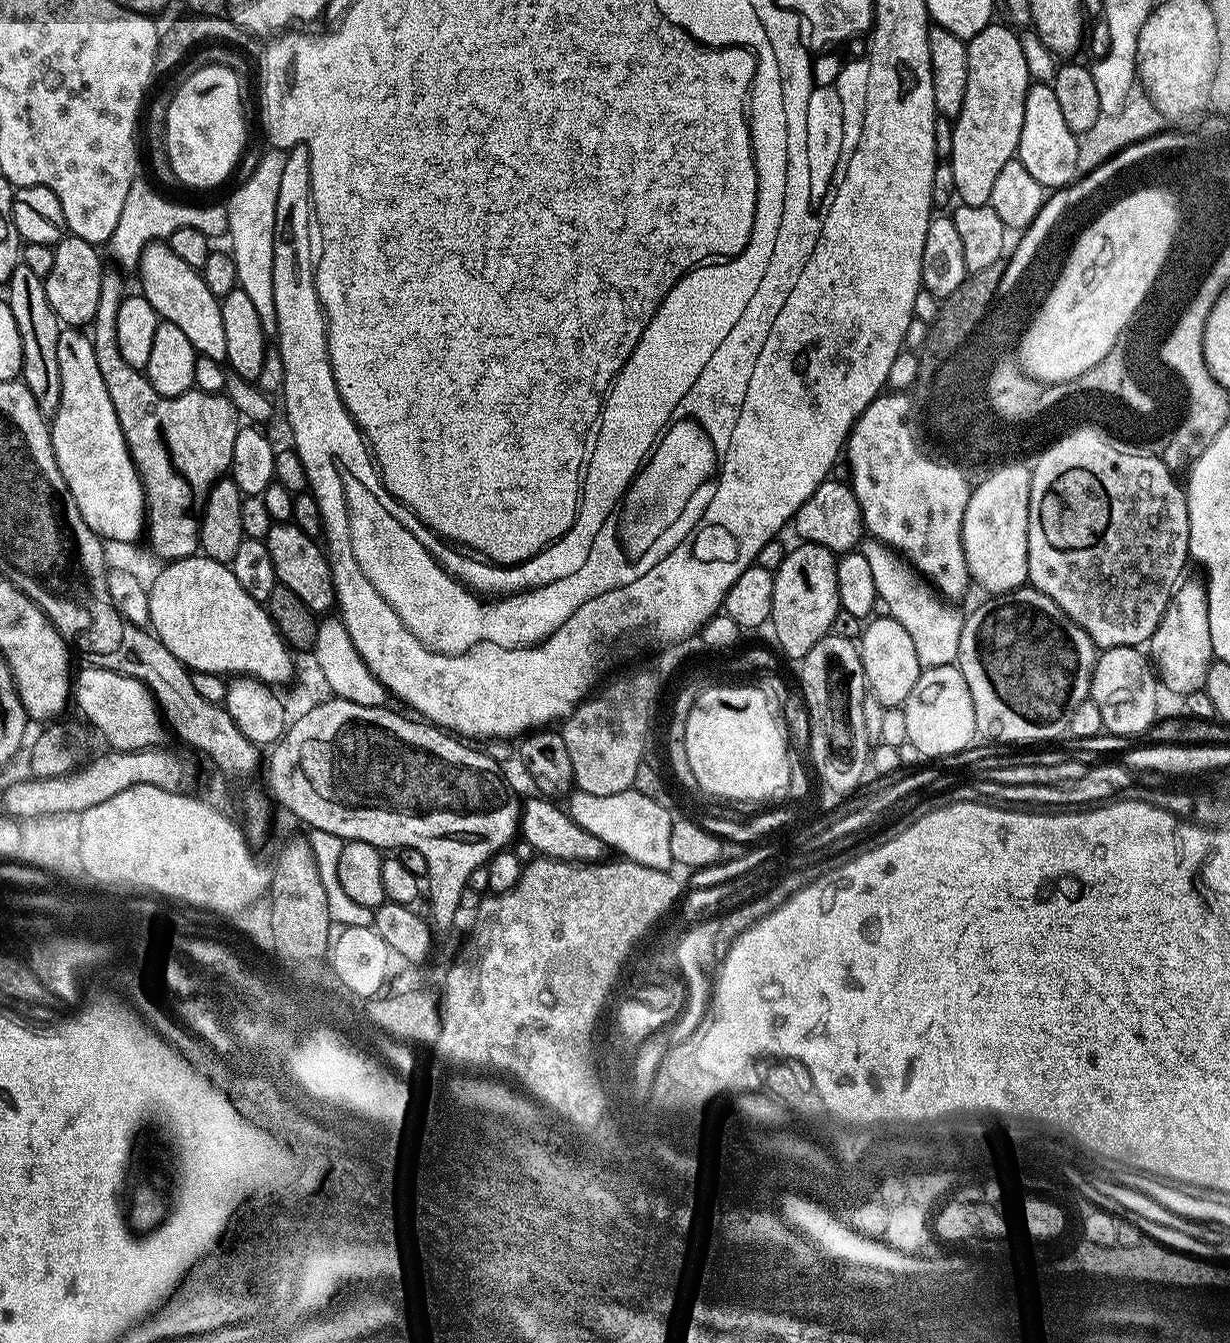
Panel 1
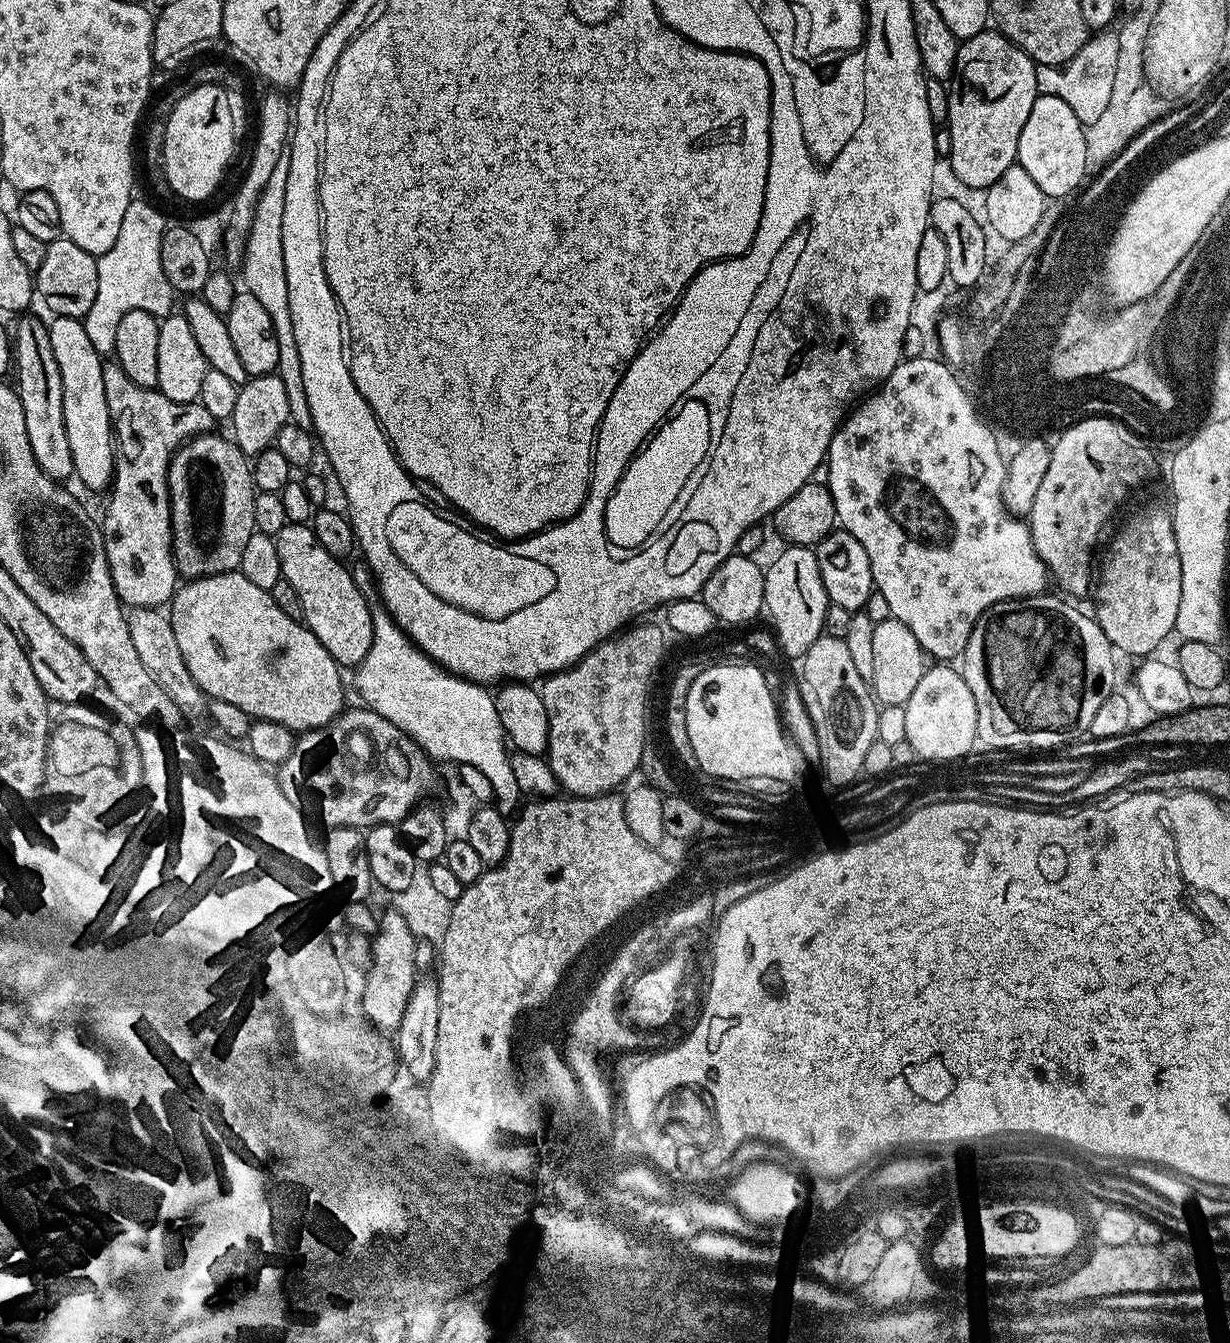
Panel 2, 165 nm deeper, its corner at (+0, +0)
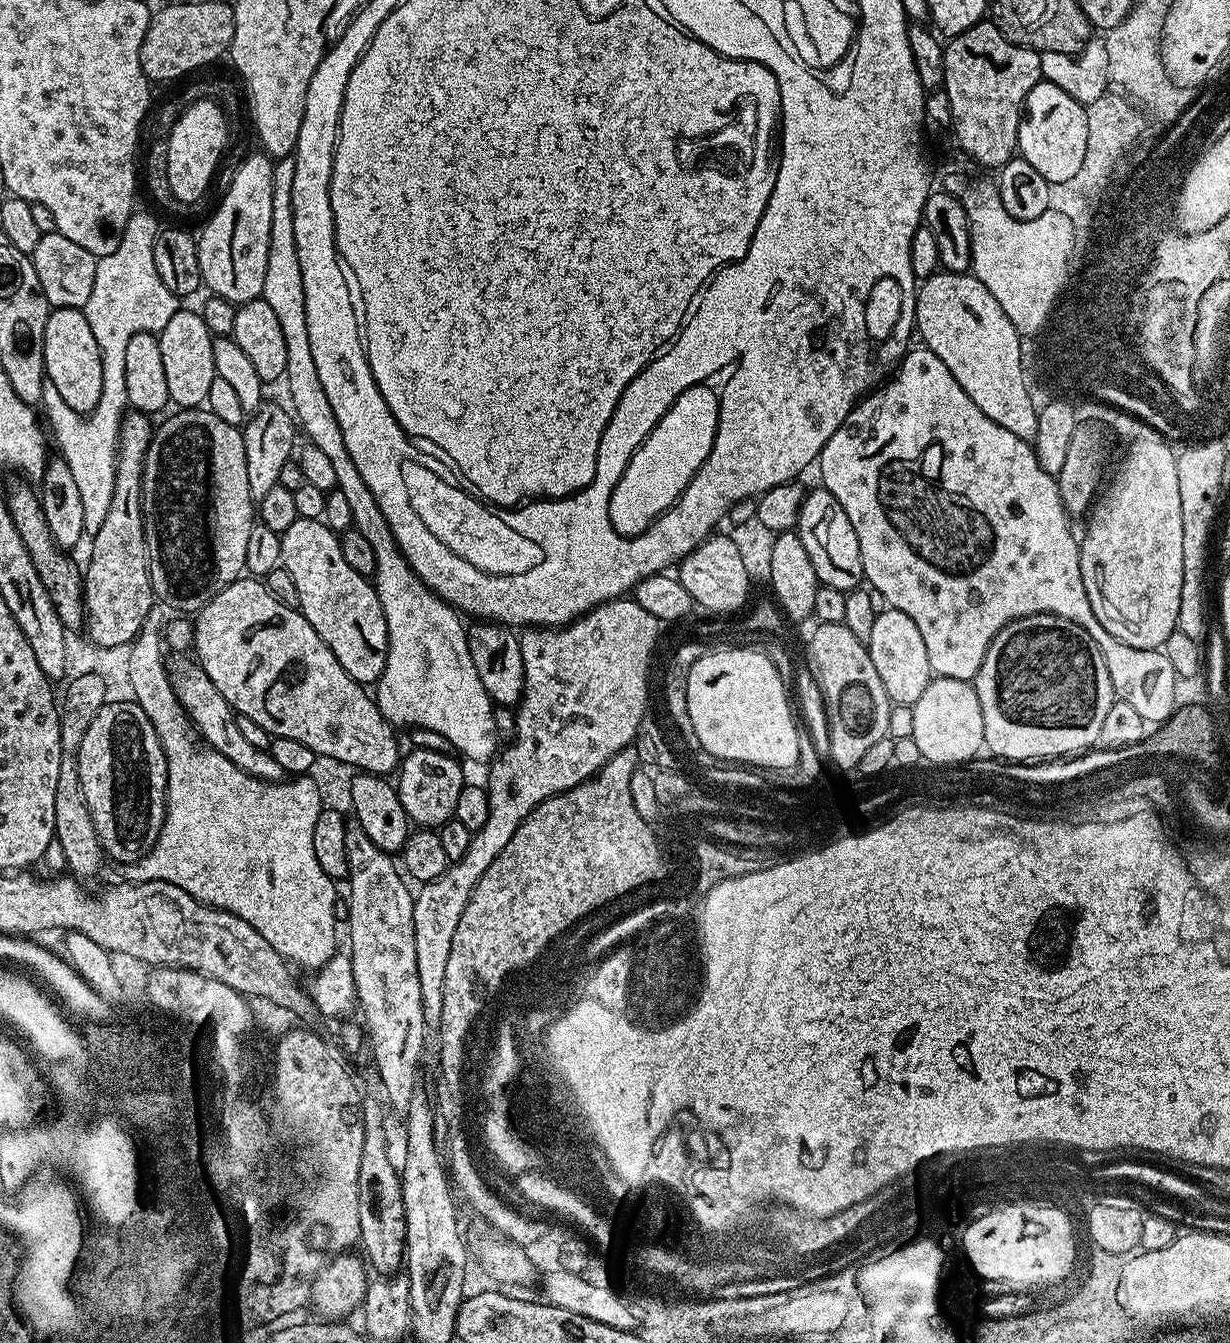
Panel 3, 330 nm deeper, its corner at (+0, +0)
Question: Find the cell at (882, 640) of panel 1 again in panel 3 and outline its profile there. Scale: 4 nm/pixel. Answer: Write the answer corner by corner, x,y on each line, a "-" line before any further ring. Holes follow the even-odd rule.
888,607
886,614
878,614
874,618
867,645
870,662
874,662
874,670
878,670
878,678
882,678
889,700
893,704
916,704
934,678
934,673
930,654
926,654
926,642
922,642
922,633
918,626
914,626
914,618
902,614
902,610

